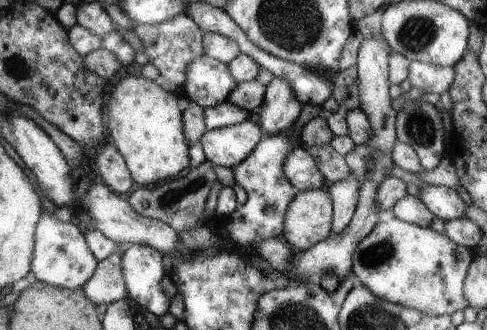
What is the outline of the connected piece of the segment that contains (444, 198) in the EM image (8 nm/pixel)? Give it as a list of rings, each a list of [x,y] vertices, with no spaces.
[[[428,185],[421,189],[419,198],[436,217],[445,222],[466,218],[467,205],[458,194],[458,190]]]

